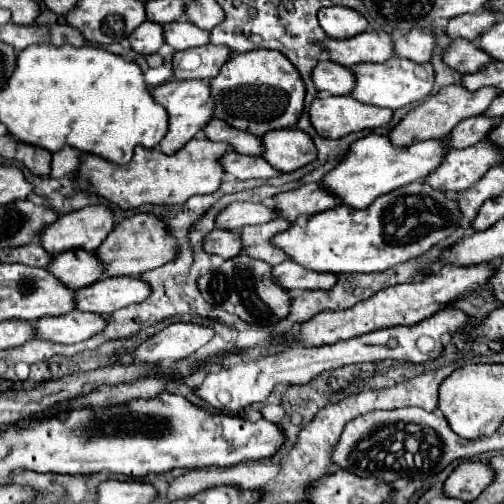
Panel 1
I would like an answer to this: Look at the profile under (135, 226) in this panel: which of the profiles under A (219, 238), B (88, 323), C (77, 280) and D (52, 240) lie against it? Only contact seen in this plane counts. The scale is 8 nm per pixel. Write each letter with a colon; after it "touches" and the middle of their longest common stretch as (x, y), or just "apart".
A: apart
B: apart
C: touches (101, 262)
D: touches (107, 235)

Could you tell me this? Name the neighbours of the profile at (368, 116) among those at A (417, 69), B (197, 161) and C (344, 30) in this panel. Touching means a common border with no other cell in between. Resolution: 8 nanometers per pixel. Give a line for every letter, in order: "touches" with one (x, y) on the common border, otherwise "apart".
A: touches (369, 104)
B: apart
C: apart

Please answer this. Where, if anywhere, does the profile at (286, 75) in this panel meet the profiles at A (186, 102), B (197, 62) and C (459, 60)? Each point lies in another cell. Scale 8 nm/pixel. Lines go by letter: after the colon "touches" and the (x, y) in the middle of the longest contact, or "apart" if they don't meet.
A: touches (213, 98)
B: touches (220, 68)
C: apart

